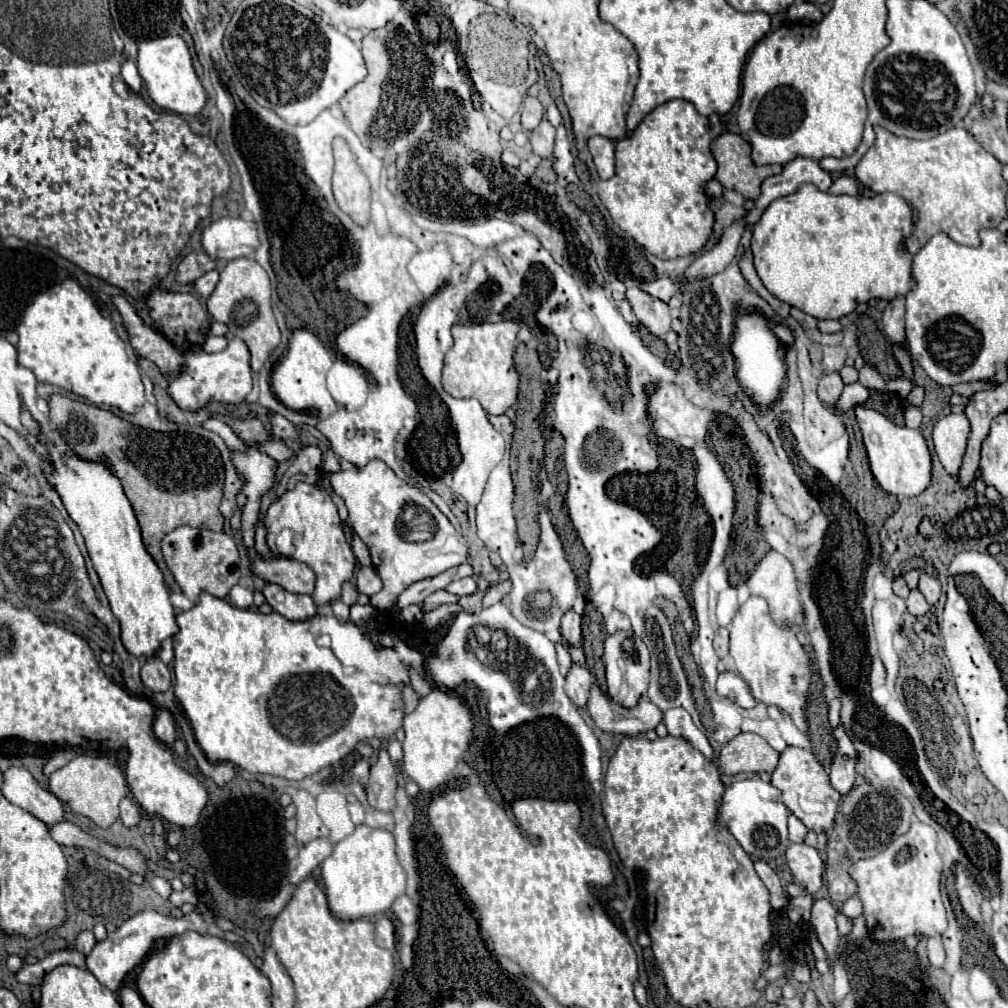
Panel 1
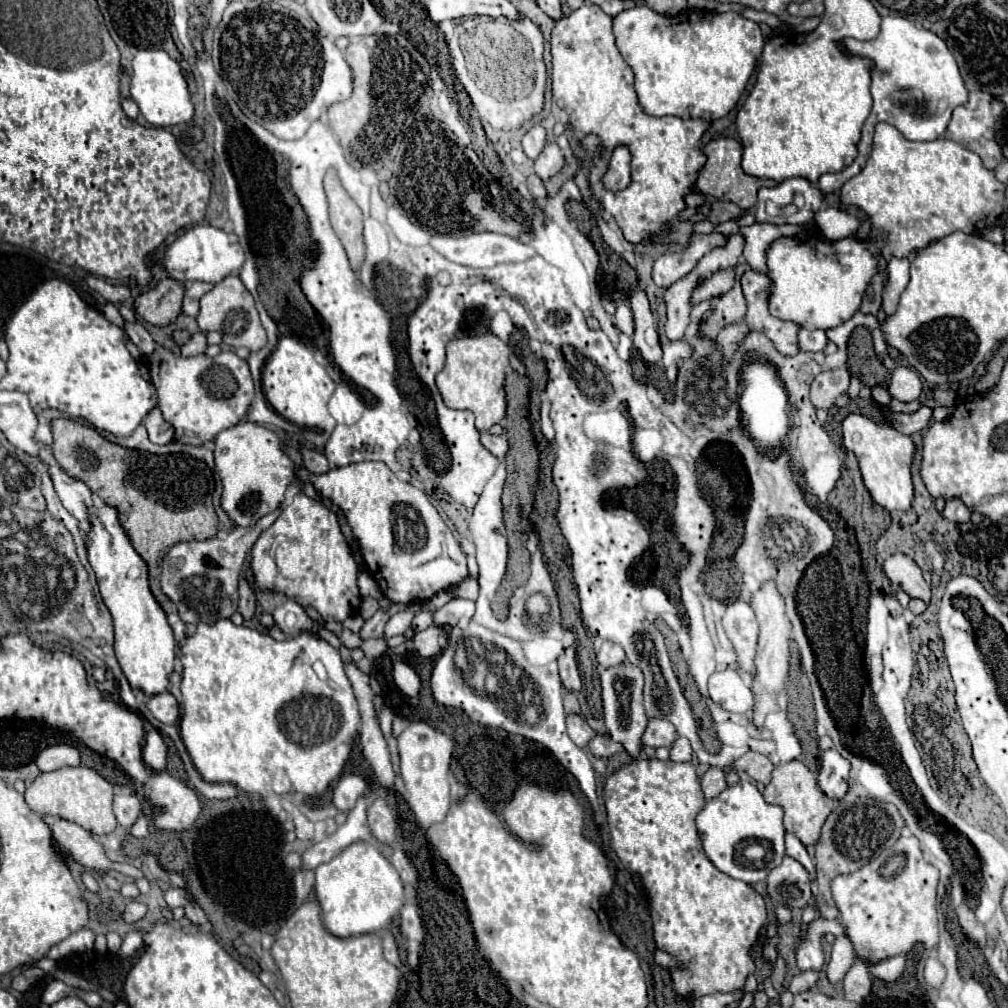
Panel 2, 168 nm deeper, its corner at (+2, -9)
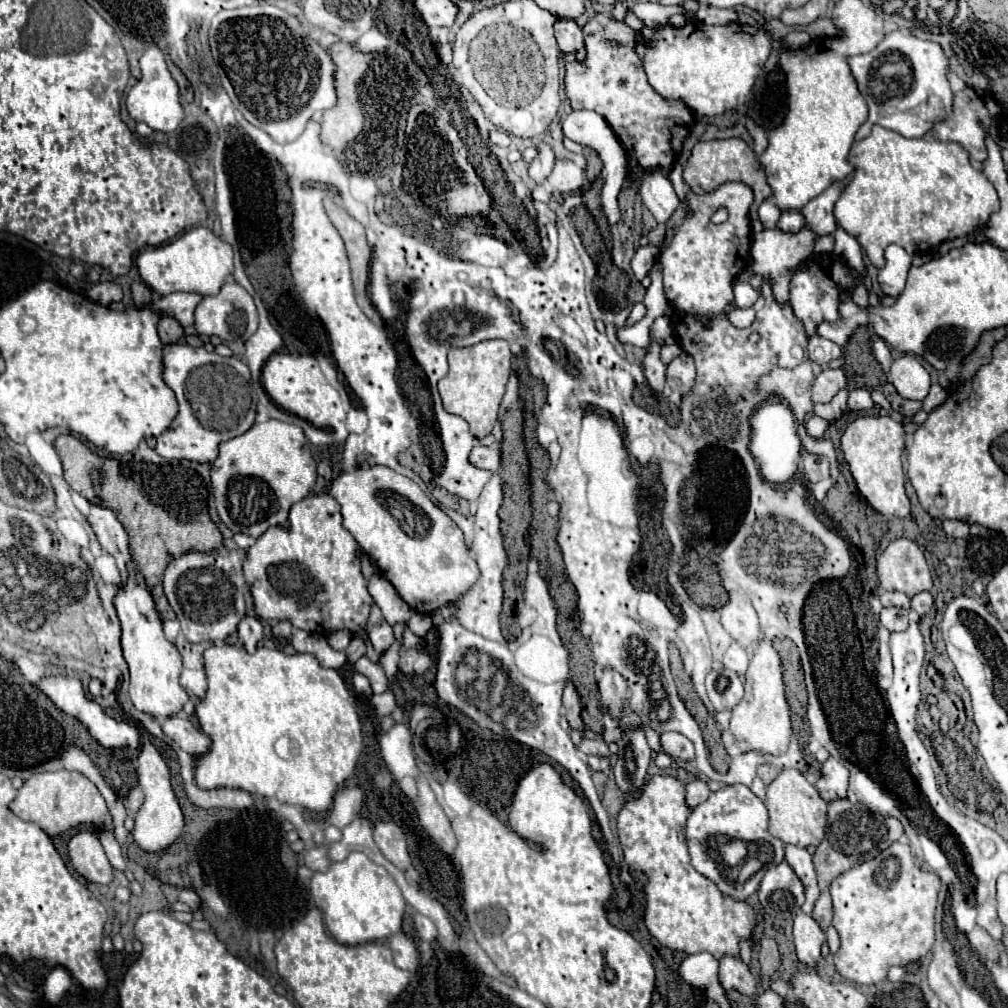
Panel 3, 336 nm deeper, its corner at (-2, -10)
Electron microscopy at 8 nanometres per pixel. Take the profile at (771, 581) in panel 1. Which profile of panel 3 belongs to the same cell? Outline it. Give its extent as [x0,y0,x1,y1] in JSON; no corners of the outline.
[730,638,792,754]

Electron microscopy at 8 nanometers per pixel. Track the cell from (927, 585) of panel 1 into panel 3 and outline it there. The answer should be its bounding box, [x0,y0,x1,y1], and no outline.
[876,538,932,598]

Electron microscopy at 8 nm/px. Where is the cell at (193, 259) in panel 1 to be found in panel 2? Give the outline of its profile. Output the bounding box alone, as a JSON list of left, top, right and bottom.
[134,279,184,327]

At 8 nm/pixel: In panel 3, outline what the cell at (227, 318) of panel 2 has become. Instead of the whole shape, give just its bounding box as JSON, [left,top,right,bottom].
[196,282,258,342]

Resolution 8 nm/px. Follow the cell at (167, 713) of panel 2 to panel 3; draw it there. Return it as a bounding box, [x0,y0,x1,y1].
[162,714,210,756]

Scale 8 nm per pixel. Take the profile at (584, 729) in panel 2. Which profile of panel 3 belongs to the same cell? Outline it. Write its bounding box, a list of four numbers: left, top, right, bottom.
[578,738,610,756]

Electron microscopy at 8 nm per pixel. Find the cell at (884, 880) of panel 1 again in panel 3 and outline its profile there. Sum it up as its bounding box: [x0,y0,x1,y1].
[830,842,940,984]

